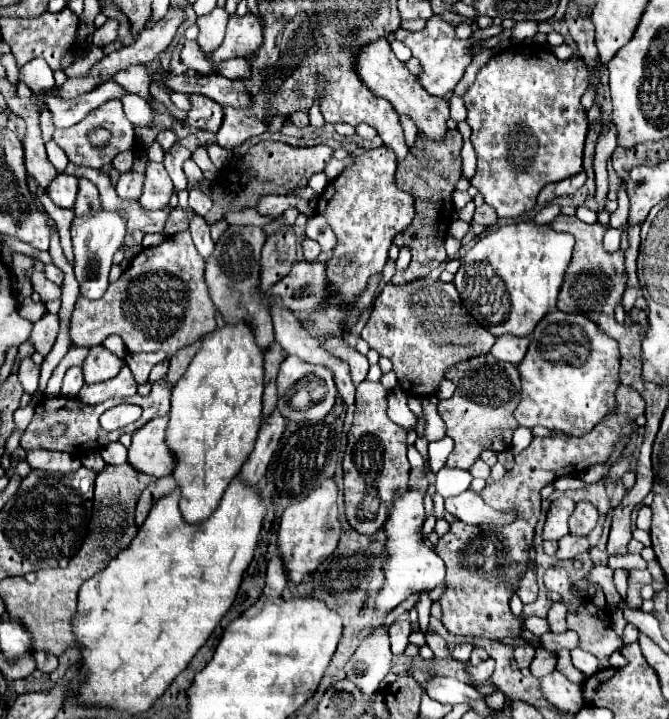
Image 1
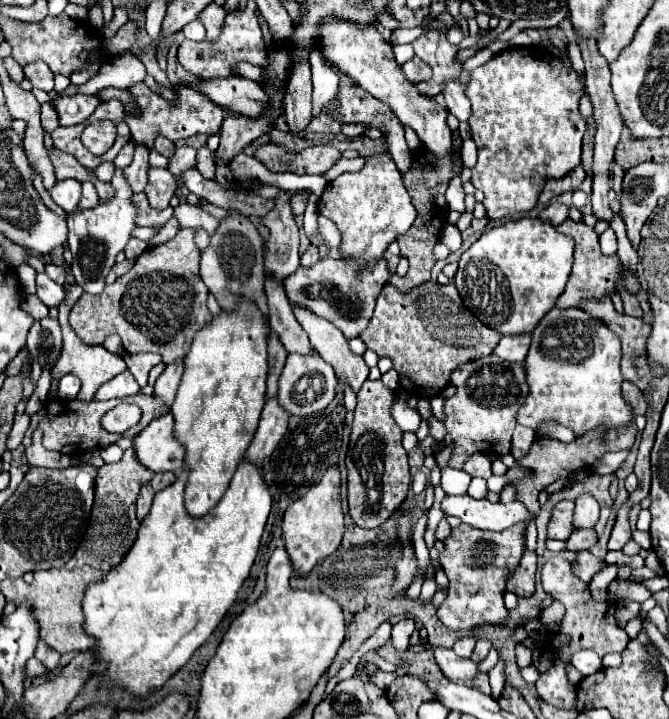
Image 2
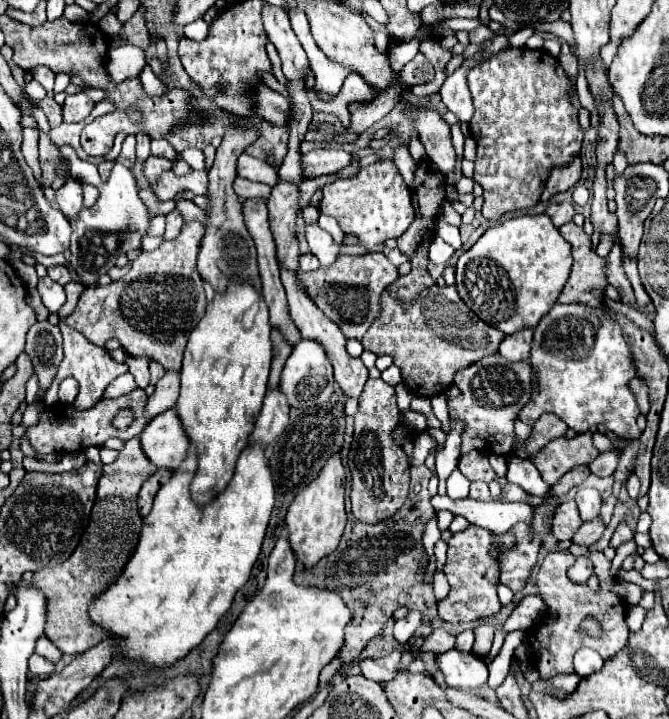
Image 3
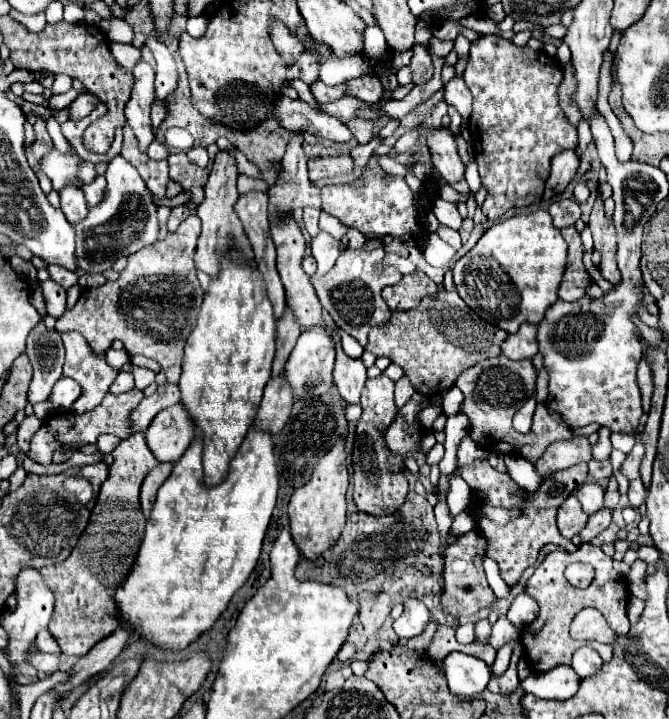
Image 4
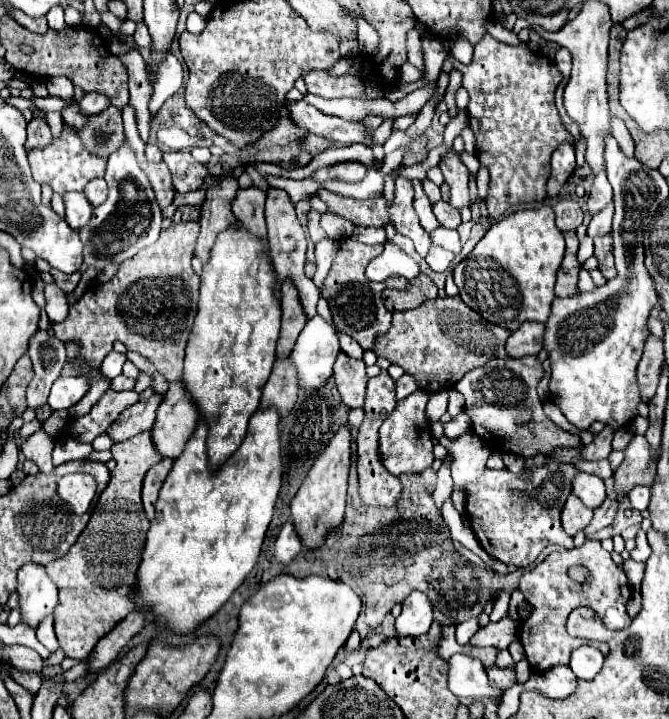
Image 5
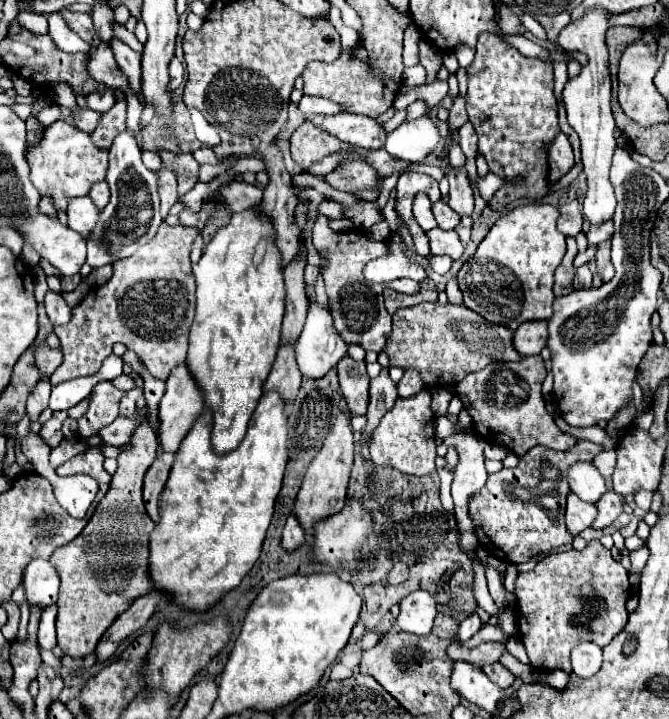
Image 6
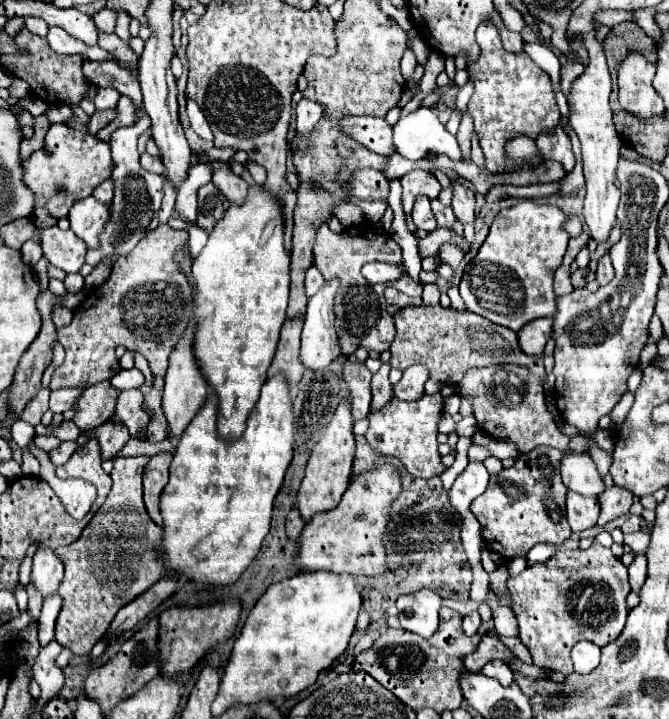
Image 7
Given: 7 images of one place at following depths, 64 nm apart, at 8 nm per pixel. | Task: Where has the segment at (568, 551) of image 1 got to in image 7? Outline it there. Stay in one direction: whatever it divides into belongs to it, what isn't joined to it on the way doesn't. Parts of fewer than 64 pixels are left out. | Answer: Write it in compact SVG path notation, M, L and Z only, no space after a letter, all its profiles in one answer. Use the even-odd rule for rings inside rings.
M612 486L608 490L604 490L598 498L598 504L600 504L600 518L598 518L598 526L604 526L608 524L610 520L626 514L632 506L632 494L628 494L624 488L618 488L618 486Z

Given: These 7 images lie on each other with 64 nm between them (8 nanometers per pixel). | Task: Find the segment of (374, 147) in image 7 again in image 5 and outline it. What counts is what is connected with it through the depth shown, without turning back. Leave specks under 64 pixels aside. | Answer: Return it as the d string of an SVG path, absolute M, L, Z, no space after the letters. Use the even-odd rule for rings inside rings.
M304 100L286 102L286 104L288 104L290 120L298 128L318 134L318 136L324 136L332 142L340 142L344 146L350 146L350 144L362 142L364 138L370 136L360 122L348 122L338 116L326 116L320 110L316 110L314 106L306 104Z

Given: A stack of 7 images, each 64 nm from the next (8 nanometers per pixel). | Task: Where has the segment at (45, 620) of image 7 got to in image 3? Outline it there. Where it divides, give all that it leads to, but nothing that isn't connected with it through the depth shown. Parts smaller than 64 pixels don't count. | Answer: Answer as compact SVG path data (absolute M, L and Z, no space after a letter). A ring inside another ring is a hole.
M40 636L38 638L38 642L36 642L36 654L40 654L42 658L46 658L46 660L50 660L50 662L58 662L60 660L60 656L62 656L62 652L46 638L46 636Z

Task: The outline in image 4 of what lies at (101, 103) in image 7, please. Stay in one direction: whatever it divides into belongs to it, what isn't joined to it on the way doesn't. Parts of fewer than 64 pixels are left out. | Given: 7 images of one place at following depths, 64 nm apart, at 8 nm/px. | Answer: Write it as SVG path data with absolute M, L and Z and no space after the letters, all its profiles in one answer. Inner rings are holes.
M80 94L78 98L74 98L68 106L70 120L80 120L80 118L88 116L96 108L96 102L98 102L98 98L92 94Z

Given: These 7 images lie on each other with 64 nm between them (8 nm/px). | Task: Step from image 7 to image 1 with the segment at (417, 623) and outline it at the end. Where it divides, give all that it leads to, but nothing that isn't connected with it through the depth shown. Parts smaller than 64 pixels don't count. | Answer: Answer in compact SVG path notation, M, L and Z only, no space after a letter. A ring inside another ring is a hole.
M398 620L390 626L390 650L394 656L400 656L404 652L404 648L408 646L408 636L412 632L412 626L408 620Z

